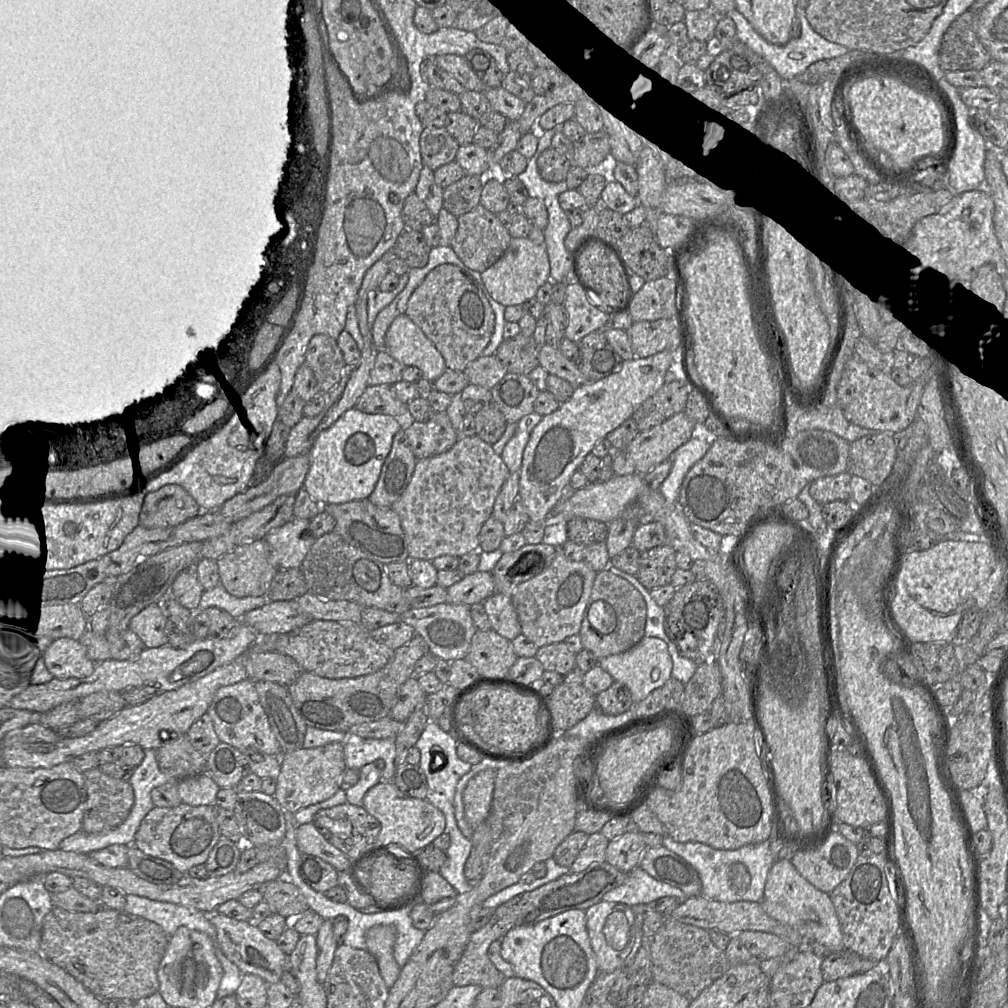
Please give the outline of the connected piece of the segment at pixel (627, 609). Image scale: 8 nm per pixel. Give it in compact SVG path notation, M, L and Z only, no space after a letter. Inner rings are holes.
M609 568L596 573L587 602L579 636L582 647L597 659L623 653L645 636L646 602L642 594L626 579L612 573Z

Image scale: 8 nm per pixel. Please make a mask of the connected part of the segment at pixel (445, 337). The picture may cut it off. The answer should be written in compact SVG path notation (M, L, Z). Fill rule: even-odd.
M441 264L432 269L424 280L419 284L419 286L413 291L410 296L407 307L406 307L406 315L416 324L418 325L424 334L433 342L437 350L441 353L444 358L446 369L456 370L456 371L464 371L468 364L477 359L480 355L482 355L482 351L488 345L491 336L494 332L495 325L495 313L484 295L482 289L480 288L479 283L476 279L468 273L468 268L460 268L453 264Z

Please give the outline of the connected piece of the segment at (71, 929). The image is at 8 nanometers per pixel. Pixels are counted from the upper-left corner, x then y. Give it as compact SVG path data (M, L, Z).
M102 906L93 912L70 912L53 907L43 919L39 952L103 1001L142 1002L159 989L157 972L168 947L169 938L170 936L156 923L124 910Z

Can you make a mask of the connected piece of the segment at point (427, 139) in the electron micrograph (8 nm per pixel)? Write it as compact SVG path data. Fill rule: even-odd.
M425 126L420 136L422 162L435 171L440 166L455 161L459 146L445 127Z

